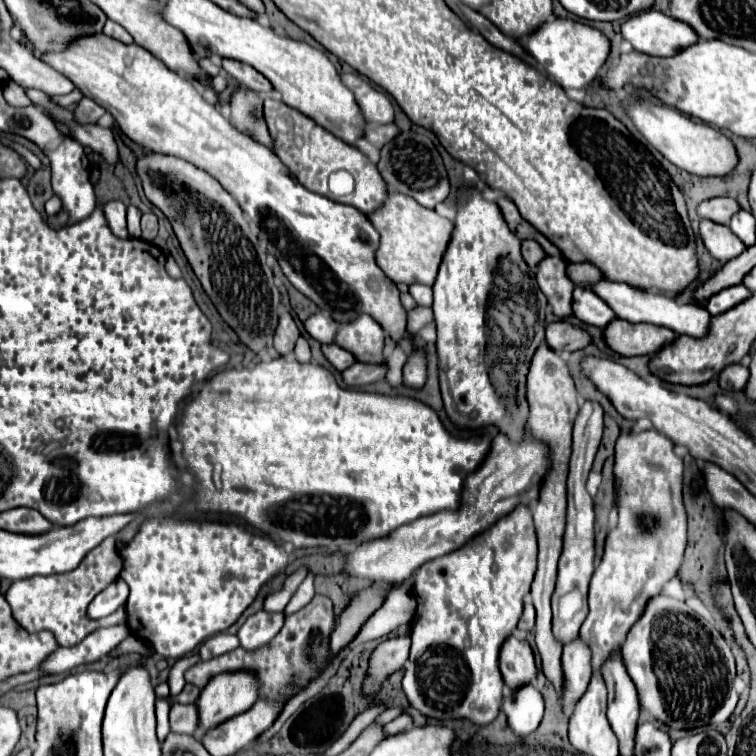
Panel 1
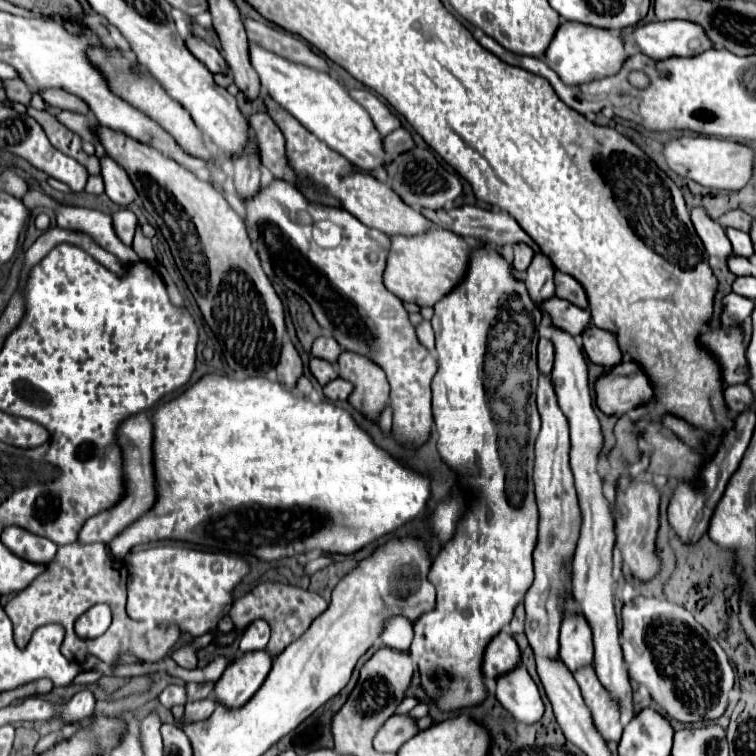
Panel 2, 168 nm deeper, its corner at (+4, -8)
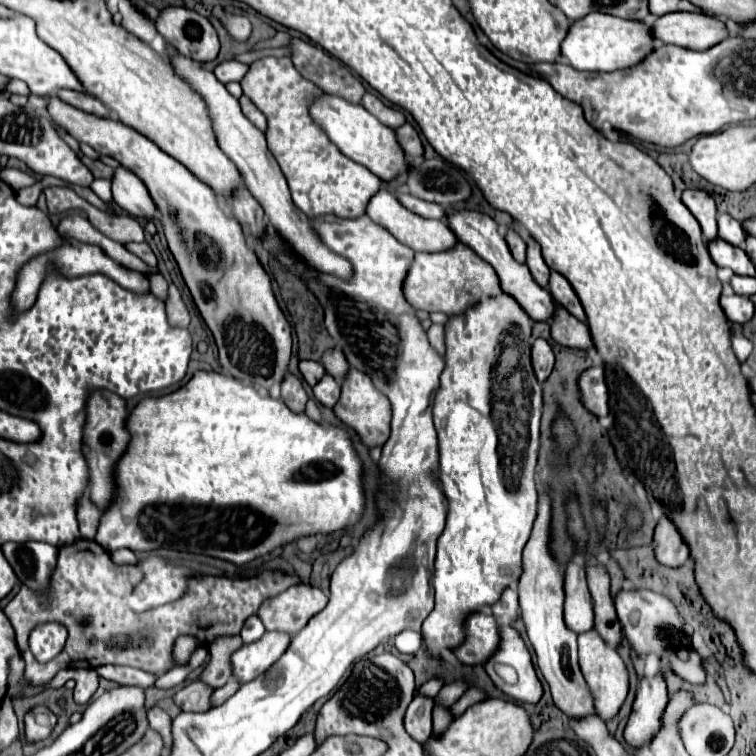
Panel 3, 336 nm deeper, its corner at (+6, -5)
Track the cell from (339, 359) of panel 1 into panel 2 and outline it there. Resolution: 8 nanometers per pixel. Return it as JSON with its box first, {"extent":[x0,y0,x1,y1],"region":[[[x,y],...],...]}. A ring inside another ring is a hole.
{"extent":[310,358,338,386],"region":[[[310,358],[310,372],[322,386],[328,384],[330,380],[338,378],[334,366],[330,362],[326,362],[326,360],[320,360],[320,358]]]}

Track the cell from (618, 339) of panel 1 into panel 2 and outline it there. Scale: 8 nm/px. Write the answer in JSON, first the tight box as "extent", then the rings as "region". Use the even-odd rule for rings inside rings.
{"extent":[582,324,622,366],"region":[[[594,324],[584,328],[582,332],[582,348],[586,356],[600,366],[616,366],[622,362],[622,352],[618,348],[618,340],[612,332],[600,330]]]}

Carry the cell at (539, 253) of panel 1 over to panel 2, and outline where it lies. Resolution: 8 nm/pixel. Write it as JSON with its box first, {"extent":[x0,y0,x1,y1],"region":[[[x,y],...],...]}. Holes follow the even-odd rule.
{"extent":[512,244,534,274],"region":[[[514,244],[512,248],[514,248],[514,260],[512,260],[512,266],[514,266],[520,274],[524,274],[526,268],[530,266],[530,262],[532,262],[534,252],[532,252],[532,248],[528,248],[528,244]]]}

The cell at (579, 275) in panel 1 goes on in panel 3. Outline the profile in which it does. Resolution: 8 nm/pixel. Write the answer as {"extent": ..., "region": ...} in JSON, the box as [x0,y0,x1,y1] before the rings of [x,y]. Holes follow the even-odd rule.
{"extent":[550,271,586,321],"region":[[[552,271],[552,275],[550,275],[550,293],[552,293],[554,301],[556,301],[558,305],[562,305],[570,315],[578,317],[580,321],[586,321],[582,303],[580,303],[580,299],[578,299],[578,295],[574,293],[572,285],[566,281],[566,277],[562,277],[562,275],[556,273],[556,271]]]}

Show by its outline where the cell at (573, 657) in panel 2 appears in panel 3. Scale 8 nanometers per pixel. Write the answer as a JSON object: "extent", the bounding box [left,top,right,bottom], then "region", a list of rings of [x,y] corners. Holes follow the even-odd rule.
{"extent":[564,563,594,633],"region":[[[568,563],[564,573],[564,623],[574,633],[594,629],[594,601],[584,573],[584,567],[578,567],[576,563]]]}

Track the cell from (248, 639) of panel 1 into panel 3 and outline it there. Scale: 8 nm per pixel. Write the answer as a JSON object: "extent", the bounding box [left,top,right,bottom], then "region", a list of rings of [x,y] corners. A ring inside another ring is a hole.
{"extent":[242,615,264,643],"region":[[[256,615],[248,617],[246,623],[244,623],[244,627],[242,627],[242,641],[244,643],[252,643],[252,641],[258,641],[262,635],[264,635],[262,621]]]}

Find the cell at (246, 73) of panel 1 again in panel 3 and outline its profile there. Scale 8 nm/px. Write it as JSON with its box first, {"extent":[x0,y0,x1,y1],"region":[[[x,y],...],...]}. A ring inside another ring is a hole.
{"extent":[158,7,218,63],"region":[[[168,7],[158,17],[158,33],[170,41],[184,57],[198,63],[214,61],[218,55],[218,37],[212,23],[186,7]]]}

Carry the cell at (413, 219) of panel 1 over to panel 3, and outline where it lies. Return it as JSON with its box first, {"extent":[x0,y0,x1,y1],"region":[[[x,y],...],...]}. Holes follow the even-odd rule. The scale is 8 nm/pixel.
{"extent":[402,243,502,315],"region":[[[456,243],[452,249],[438,253],[416,253],[404,279],[402,291],[406,301],[414,309],[422,309],[428,313],[442,311],[446,315],[466,311],[466,307],[474,305],[474,301],[480,301],[490,293],[502,293],[492,265],[480,259],[464,243]]]}

